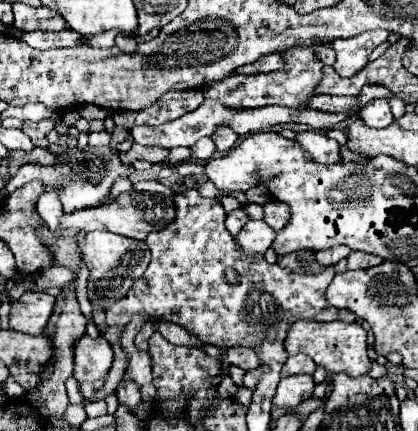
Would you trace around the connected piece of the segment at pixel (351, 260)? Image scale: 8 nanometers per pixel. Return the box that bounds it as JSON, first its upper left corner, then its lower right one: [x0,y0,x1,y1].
[348,252,384,270]

